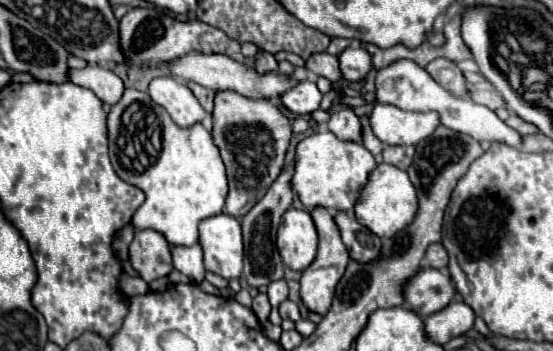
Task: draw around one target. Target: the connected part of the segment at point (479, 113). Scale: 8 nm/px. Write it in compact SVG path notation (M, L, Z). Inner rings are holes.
M397 60L389 64L387 68L381 68L375 78L377 84L377 100L383 104L399 106L401 110L413 110L413 112L437 112L441 116L441 124L447 128L453 128L455 132L467 134L479 142L503 142L513 148L521 148L521 134L507 126L503 120L497 118L493 110L489 110L483 104L471 102L469 98L455 98L451 92L445 92L425 68L417 66L413 60Z

